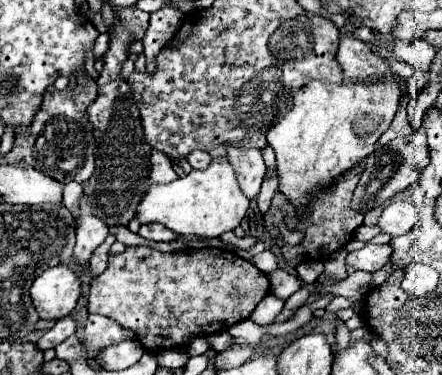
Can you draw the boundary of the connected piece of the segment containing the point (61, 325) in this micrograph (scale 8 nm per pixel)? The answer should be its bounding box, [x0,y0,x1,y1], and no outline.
[36,317,76,351]

